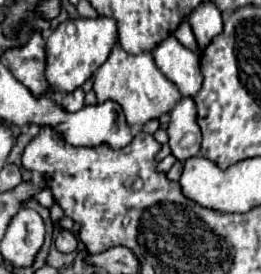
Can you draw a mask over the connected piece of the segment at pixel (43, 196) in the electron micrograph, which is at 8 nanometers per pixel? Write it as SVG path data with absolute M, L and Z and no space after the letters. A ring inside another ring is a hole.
M42 187L36 195L32 195L32 199L36 199L46 209L52 209L52 205L54 205L54 195L52 195L52 191L48 187Z

